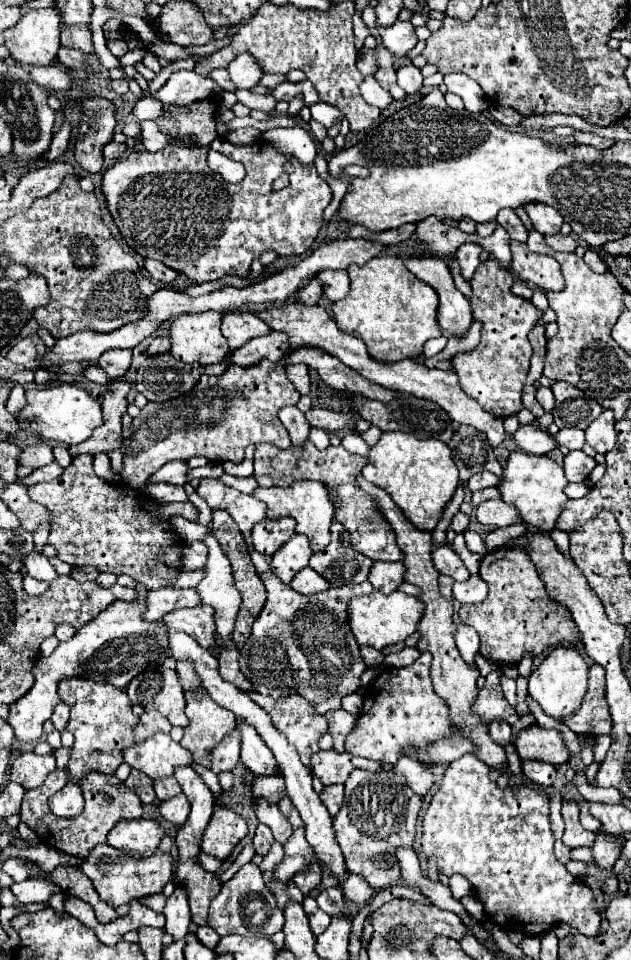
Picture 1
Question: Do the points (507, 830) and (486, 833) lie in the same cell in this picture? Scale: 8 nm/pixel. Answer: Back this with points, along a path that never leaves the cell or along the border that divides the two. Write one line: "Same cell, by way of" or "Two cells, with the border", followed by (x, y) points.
Same cell, by way of (496, 841)

